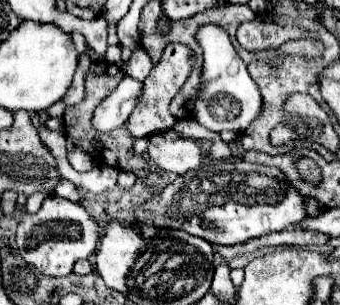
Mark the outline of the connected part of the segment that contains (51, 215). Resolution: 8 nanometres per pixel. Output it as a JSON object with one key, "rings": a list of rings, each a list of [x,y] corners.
{"rings":[[[49,195],[37,213],[25,213],[17,227],[17,247],[21,257],[43,275],[69,275],[77,259],[87,259],[101,241],[101,227],[95,217],[81,205],[59,195]]]}

